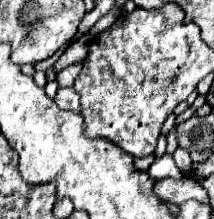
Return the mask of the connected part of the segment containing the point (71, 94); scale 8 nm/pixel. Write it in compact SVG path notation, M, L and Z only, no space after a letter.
M60 88L54 100L62 110L81 112L80 96L76 94L74 88Z

